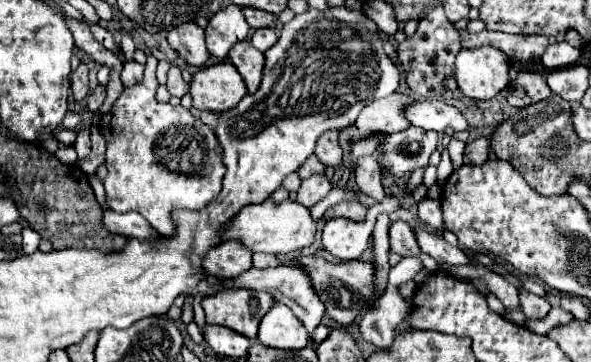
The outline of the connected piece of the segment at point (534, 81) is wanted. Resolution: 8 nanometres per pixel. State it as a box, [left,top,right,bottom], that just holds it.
[507,71,551,107]

